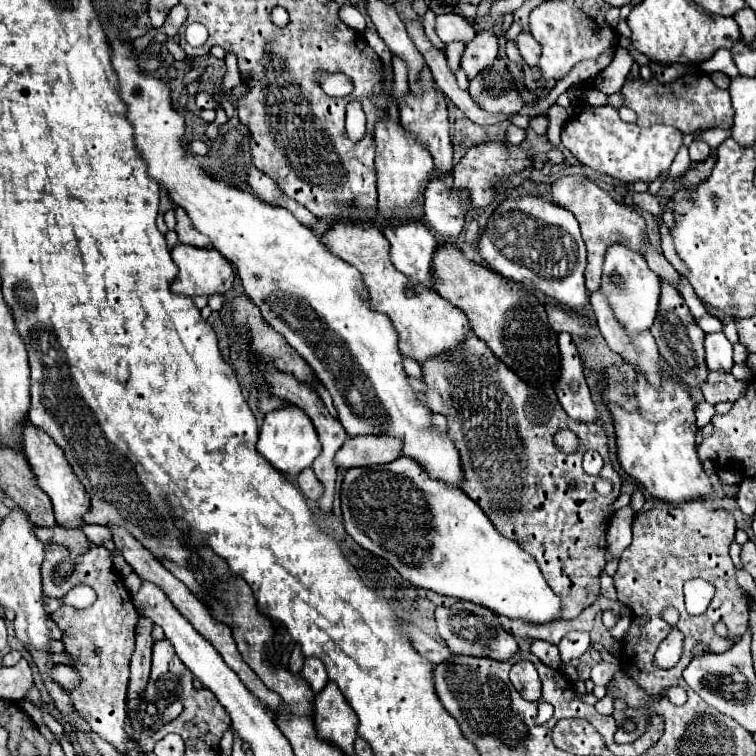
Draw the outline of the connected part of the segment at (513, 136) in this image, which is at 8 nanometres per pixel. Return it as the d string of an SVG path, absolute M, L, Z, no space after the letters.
M511 124L511 126L507 128L507 142L509 142L509 144L519 146L519 144L525 140L525 136L527 136L527 132L525 132L523 128L515 126L515 124Z

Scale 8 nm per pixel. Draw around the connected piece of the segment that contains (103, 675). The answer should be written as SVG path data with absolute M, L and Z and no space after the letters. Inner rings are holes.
M49 544L45 546L43 558L43 594L49 598L63 598L73 586L89 584L97 592L97 600L83 610L73 606L61 606L51 614L55 624L63 630L61 642L65 644L65 654L71 658L71 664L81 684L69 692L73 706L77 712L91 724L93 732L97 732L103 740L113 744L119 752L125 750L129 742L125 732L125 718L127 718L127 684L129 684L129 662L135 650L135 626L139 614L131 602L129 592L123 586L123 578L115 572L109 552L103 546L91 544L85 554L77 558L75 572L63 582L55 584L51 580L53 568L69 556L65 546Z

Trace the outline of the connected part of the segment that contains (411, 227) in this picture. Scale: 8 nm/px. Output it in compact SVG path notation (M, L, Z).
M407 222L399 226L387 226L383 230L391 244L391 260L397 270L409 278L431 286L431 262L437 248L435 234L421 222Z

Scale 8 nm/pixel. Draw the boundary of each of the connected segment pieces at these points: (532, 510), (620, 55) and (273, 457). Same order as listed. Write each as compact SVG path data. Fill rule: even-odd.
M467 332L465 342L455 352L433 356L421 364L425 392L415 394L421 404L425 404L433 414L443 414L447 418L447 436L459 450L463 466L461 490L475 500L487 514L491 524L501 536L517 542L525 552L535 556L547 584L561 598L561 618L577 618L589 604L599 598L599 574L605 568L605 532L613 516L613 502L621 492L621 478L609 462L607 436L597 422L577 422L565 414L561 408L553 386L543 384L533 388L521 380L511 368L507 368L489 346L479 340L473 332ZM569 428L579 438L579 446L573 454L561 452L553 438L557 430ZM587 450L597 450L603 456L603 470L599 476L613 482L613 492L609 496L599 496L593 488L595 476L589 476L581 468L583 454ZM577 480L577 488L569 488L569 482Z
M617 48L617 56L615 60L603 70L599 72L599 76L595 78L595 86L603 92L603 94L615 94L623 88L623 82L631 70L633 58L627 54L625 48Z
M289 404L285 408L281 408L281 410L273 410L273 412L267 412L265 414L263 426L259 430L257 452L267 462L271 462L271 466L277 468L279 472L297 476L305 468L309 468L313 464L313 460L319 456L321 442L317 438L317 432L315 432L313 422L309 420L309 416L305 416L305 412L301 408Z

